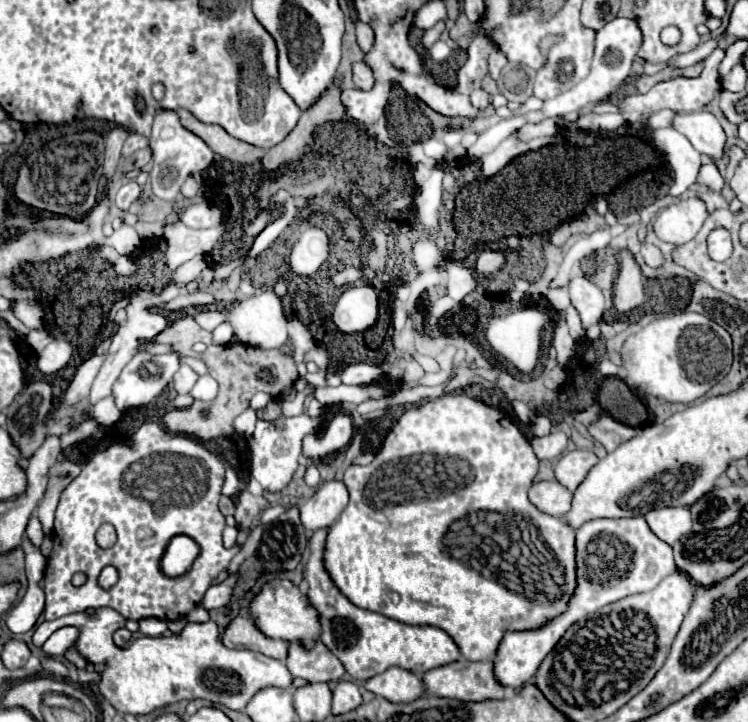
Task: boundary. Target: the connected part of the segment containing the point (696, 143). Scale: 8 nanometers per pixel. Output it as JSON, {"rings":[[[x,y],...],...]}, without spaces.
{"rings":[[[712,112],[676,114],[672,126],[682,132],[698,152],[708,154],[716,162],[722,160],[726,148],[726,134]]]}

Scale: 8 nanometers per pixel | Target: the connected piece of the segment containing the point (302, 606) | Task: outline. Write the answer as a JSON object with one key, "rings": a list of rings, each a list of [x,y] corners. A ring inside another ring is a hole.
{"rings":[[[274,580],[272,584],[264,586],[262,592],[256,596],[256,600],[252,602],[252,616],[256,618],[258,628],[270,638],[280,638],[288,642],[300,640],[306,646],[312,646],[312,642],[316,642],[318,632],[320,632],[316,610],[308,606],[304,592],[300,592],[300,588],[296,588],[288,580]]]}

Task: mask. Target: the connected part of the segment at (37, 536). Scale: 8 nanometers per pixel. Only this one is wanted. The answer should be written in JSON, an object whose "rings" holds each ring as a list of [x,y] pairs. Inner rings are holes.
{"rings":[[[32,516],[32,520],[28,522],[28,528],[26,528],[26,536],[32,540],[34,546],[40,546],[42,540],[44,540],[44,532],[40,530],[40,522],[36,516]]]}

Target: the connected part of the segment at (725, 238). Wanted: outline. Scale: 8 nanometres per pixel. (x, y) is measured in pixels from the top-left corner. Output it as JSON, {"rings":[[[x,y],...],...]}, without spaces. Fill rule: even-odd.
{"rings":[[[714,228],[708,236],[708,254],[712,260],[726,260],[732,254],[732,240],[726,228]]]}

